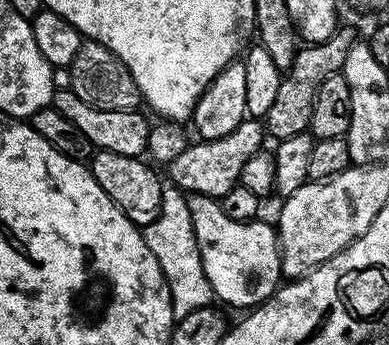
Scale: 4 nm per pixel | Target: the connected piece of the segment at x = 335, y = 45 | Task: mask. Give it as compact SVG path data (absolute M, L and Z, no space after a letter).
M341 25L330 36L330 40L312 45L301 45L294 56L294 64L281 77L278 84L278 97L274 99L268 115L263 118L263 123L269 135L273 134L273 139L289 138L305 133L312 125L312 113L314 112L314 100L318 96L318 88L330 76L341 73L346 64L346 56L350 56L350 48L358 40L358 34L352 26Z

